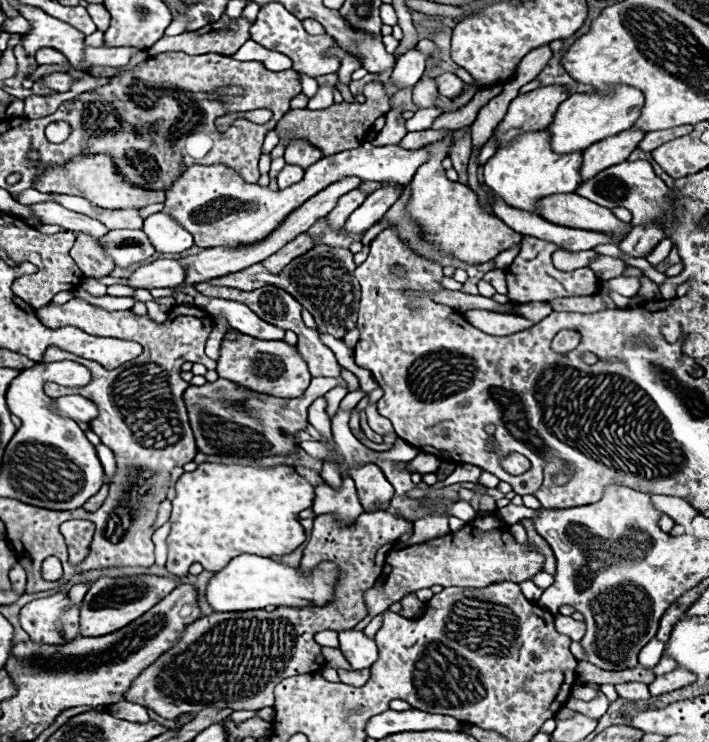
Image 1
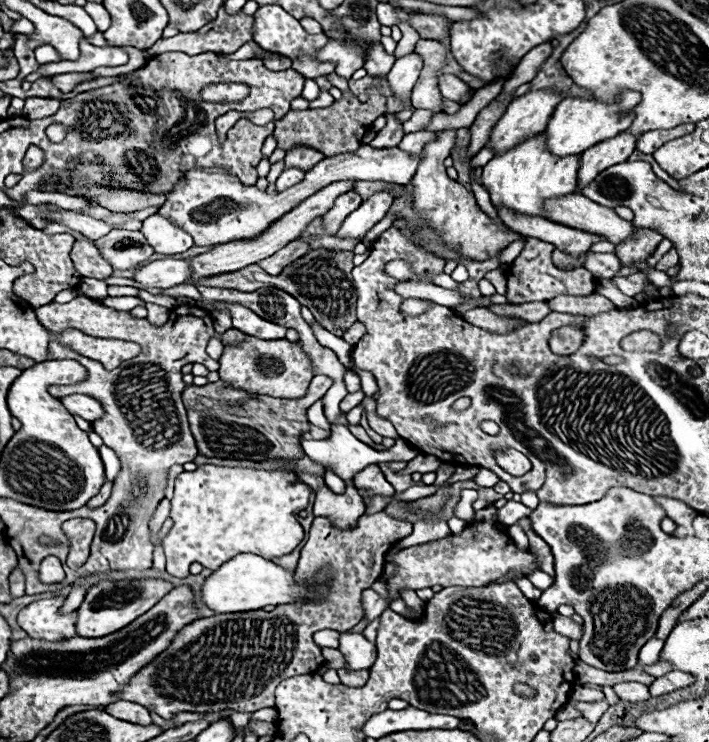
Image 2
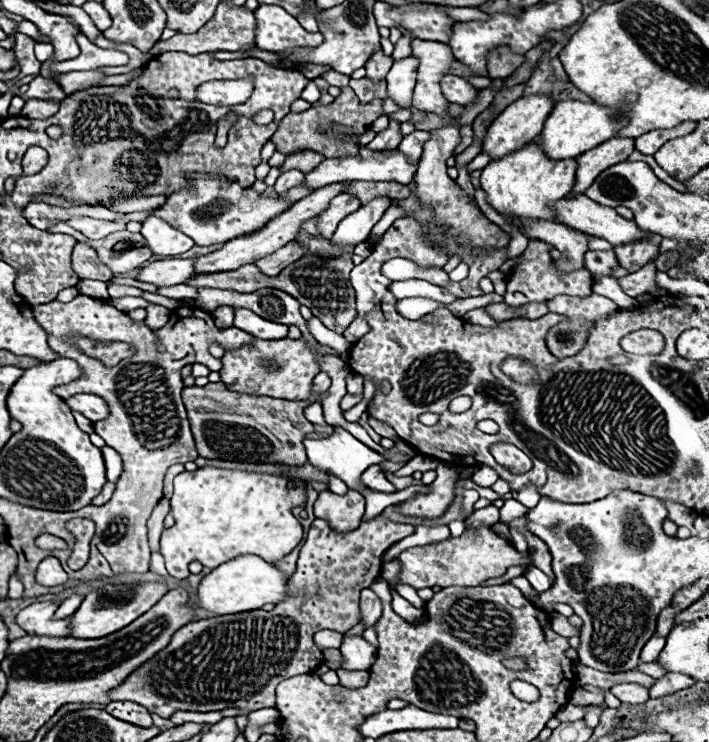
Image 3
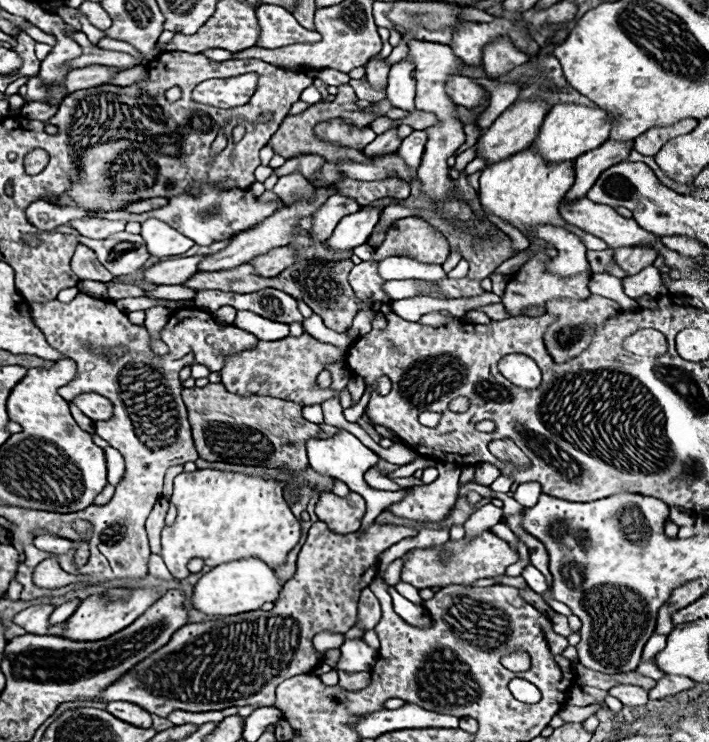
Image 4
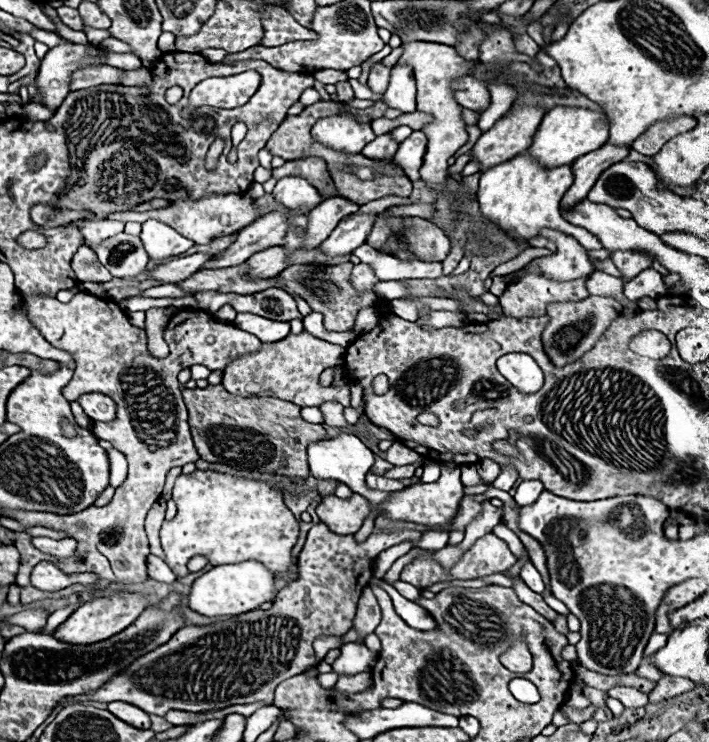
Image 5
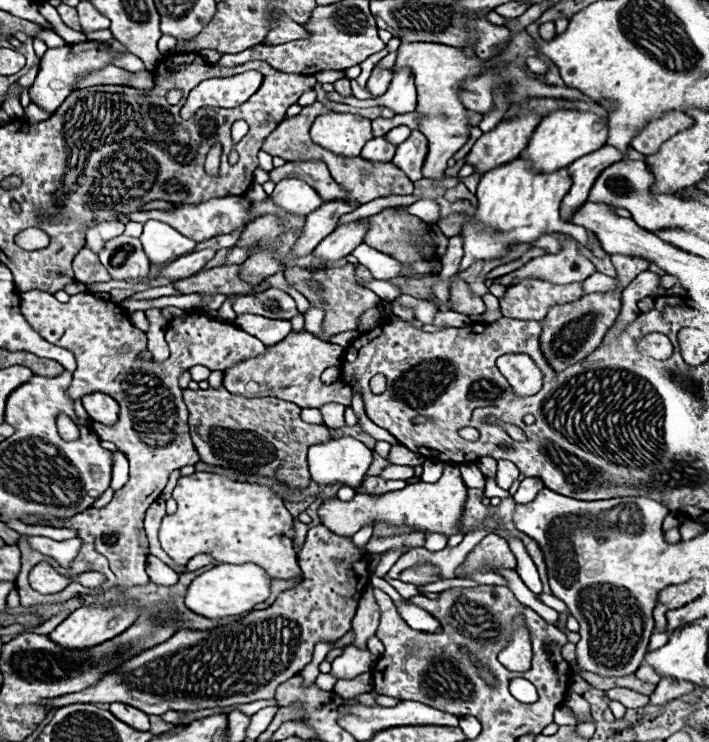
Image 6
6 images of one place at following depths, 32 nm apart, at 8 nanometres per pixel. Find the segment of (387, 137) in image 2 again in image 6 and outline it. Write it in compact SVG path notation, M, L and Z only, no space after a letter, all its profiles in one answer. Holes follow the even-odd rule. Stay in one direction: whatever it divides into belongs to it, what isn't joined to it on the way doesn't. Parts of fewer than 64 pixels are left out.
M380 136L380 138L372 138L364 144L360 158L370 160L370 162L390 162L394 156L394 150L396 150L396 146L386 142L384 136Z

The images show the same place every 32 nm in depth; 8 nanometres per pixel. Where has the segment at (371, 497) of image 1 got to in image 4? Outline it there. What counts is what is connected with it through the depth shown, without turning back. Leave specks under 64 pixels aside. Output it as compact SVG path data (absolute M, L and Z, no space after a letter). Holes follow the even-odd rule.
M370 468L370 470L364 474L364 480L366 480L366 484L368 484L370 488L374 488L374 490L388 490L388 492L400 490L400 486L398 486L394 480L386 478L386 476L380 474L376 468Z

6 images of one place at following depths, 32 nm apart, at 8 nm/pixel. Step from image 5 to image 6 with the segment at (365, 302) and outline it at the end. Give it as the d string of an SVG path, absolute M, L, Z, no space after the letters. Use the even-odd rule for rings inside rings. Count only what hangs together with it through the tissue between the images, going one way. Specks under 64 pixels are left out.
M346 264L344 268L334 268L334 270L316 270L316 272L310 272L310 270L304 270L300 266L292 266L286 270L286 278L288 282L300 292L304 294L310 304L314 306L322 306L326 310L326 316L322 320L322 334L318 334L320 340L328 340L330 336L334 334L340 334L340 332L348 332L348 330L356 330L358 328L358 318L364 310L368 308L374 308L380 298L372 292L372 290L366 290L366 288L360 288L356 284L356 276L354 276L354 266L352 264Z

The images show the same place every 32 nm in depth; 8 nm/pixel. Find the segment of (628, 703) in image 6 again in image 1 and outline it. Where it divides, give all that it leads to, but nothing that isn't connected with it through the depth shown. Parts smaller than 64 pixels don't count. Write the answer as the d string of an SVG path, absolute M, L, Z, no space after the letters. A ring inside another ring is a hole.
M624 682L624 684L618 684L616 686L616 692L620 698L624 700L648 700L650 698L650 692L648 692L648 686L642 684L642 682Z

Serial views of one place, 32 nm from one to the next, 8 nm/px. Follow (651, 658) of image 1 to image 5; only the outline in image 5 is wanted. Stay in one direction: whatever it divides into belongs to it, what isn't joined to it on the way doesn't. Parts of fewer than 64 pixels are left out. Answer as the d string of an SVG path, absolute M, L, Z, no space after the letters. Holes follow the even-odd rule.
M652 634L650 642L646 646L646 654L652 654L652 652L660 650L662 646L666 646L666 640L668 640L668 634Z

